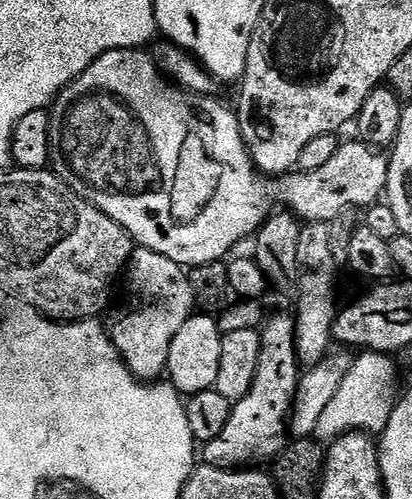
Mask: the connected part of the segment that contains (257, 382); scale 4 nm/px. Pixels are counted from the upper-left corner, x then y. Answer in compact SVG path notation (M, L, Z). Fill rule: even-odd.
M269 316L262 326L262 355L258 355L258 375L254 375L254 387L241 401L232 406L230 420L218 439L207 442L202 449L203 464L219 469L260 467L263 461L275 462L284 450L286 434L290 429L289 417L296 389L300 385L302 366L296 356L295 316Z

